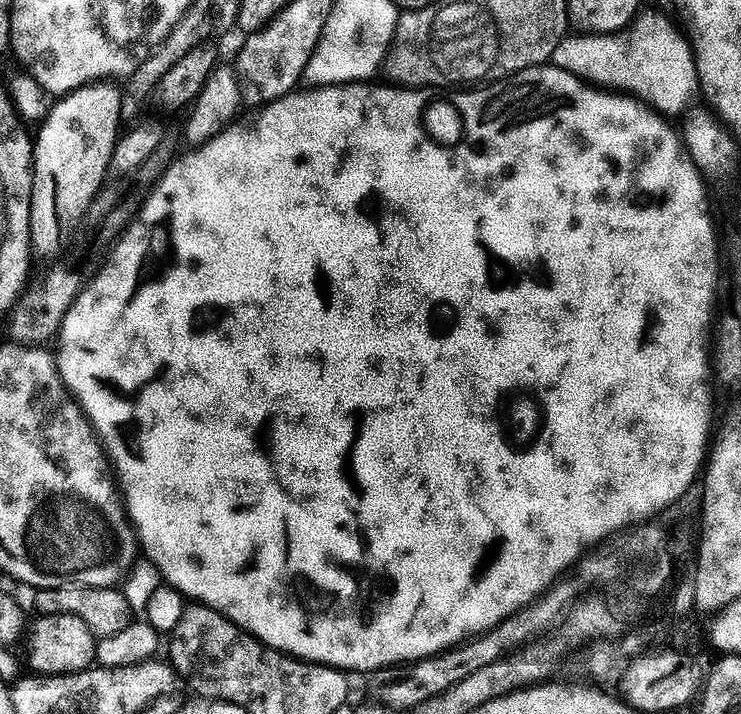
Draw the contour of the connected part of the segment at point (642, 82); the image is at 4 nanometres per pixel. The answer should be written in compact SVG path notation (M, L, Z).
M641 11L627 28L615 35L569 34L558 46L558 50L554 50L551 63L567 72L573 72L593 86L625 90L668 118L673 118L680 111L683 113L689 107L688 99L691 98L692 91L698 88L696 58L689 37L685 33L683 36L660 12Z

